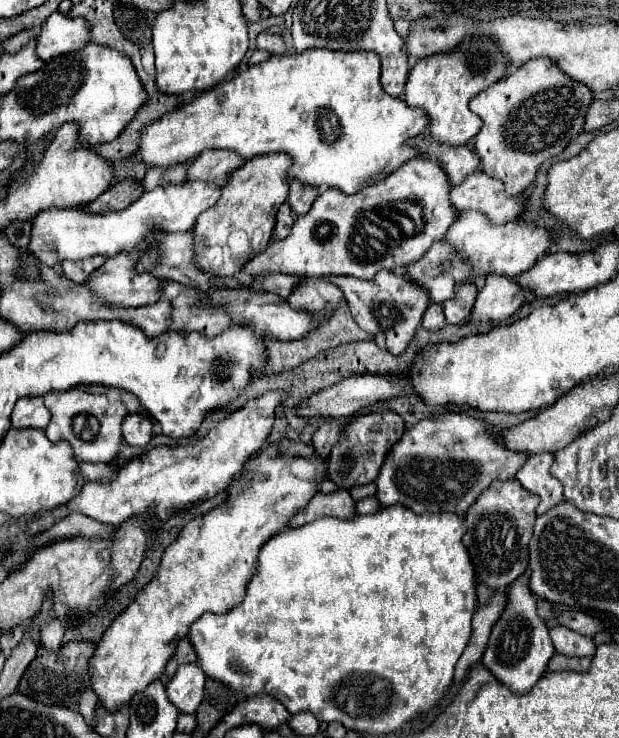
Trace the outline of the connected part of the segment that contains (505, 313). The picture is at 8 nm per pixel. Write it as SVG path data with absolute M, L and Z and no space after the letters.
M491 275L485 279L485 287L479 289L475 307L469 321L481 323L503 323L507 321L523 303L527 293L519 289L511 277Z

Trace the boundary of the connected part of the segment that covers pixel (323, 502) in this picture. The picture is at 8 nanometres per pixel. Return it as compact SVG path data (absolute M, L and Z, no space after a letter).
M339 489L335 493L317 493L309 501L309 505L293 517L291 527L311 523L311 521L315 521L323 515L331 515L331 517L337 517L337 519L351 519L351 517L357 515L355 507L357 507L357 501L349 495L349 491Z

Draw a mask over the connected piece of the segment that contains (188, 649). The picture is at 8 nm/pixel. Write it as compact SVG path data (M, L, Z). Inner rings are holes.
M189 639L179 641L175 655L173 655L173 657L169 659L169 663L167 663L167 669L165 669L163 681L171 681L173 675L175 675L175 671L179 669L179 665L183 665L183 663L195 663L195 661L197 661L197 655L195 655L195 651L193 651Z

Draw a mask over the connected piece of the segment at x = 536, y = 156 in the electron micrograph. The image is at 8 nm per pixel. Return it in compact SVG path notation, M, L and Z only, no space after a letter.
M551 59L527 61L469 103L469 109L483 121L473 145L481 159L481 171L503 181L507 197L519 195L533 183L541 163L559 155L581 133L591 101L593 91L563 75Z

